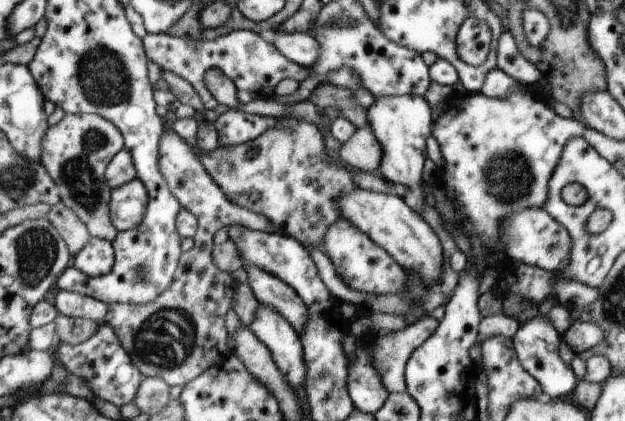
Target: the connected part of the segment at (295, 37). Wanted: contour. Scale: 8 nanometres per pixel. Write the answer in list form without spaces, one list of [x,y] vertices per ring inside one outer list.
[[[281,25],[273,29],[269,45],[275,47],[275,51],[283,55],[287,61],[299,65],[299,69],[307,67],[317,57],[317,43],[313,41],[313,37],[309,37],[307,33],[285,31]]]

